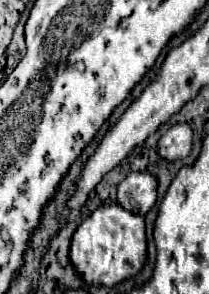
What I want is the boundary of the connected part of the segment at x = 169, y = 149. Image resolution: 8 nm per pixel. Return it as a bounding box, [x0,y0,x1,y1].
[158,124,192,162]

